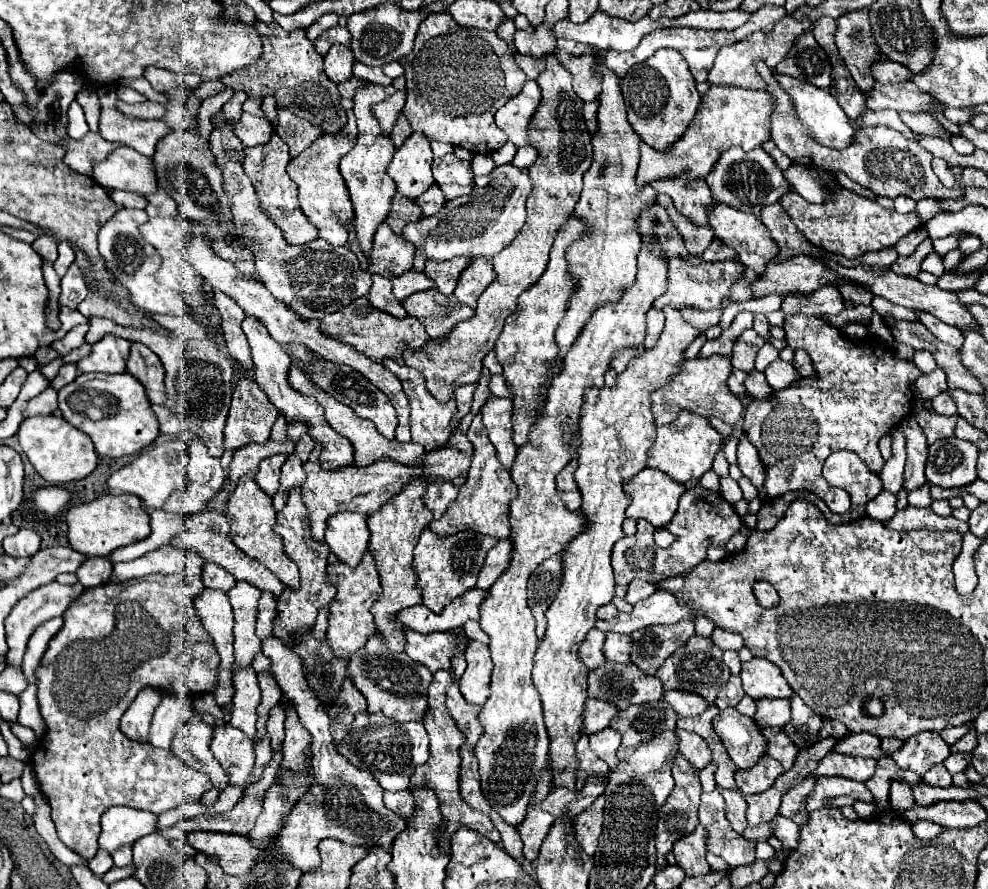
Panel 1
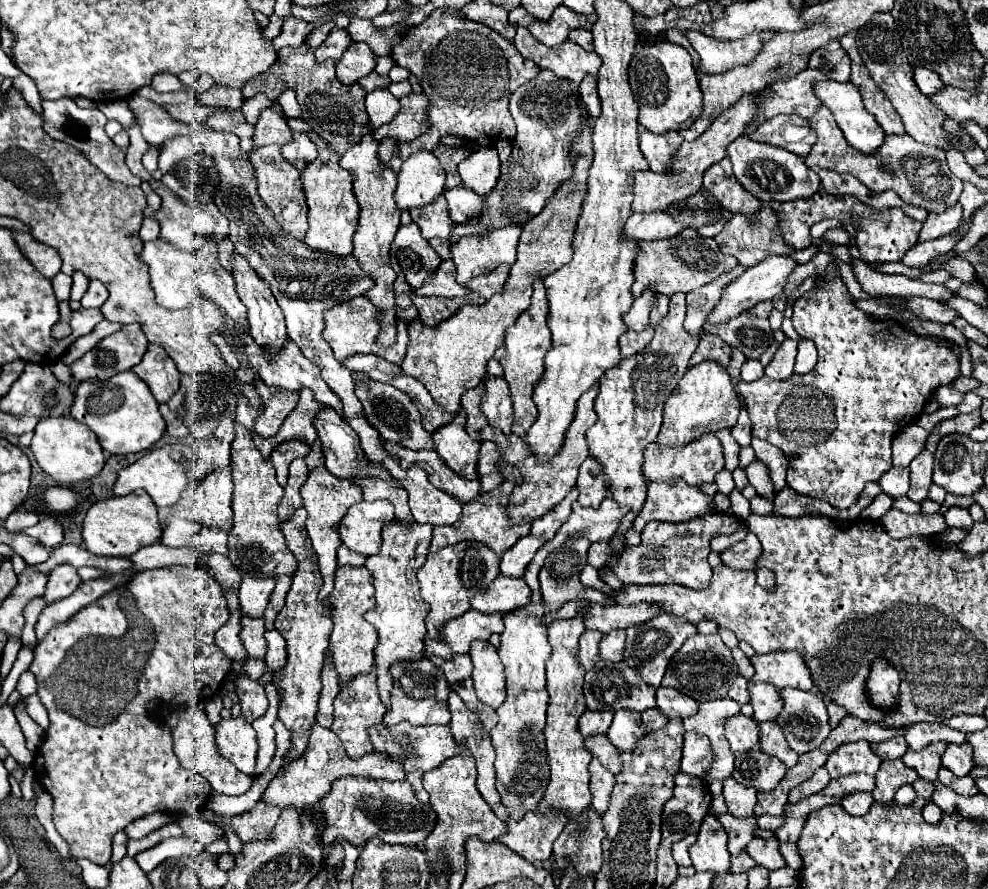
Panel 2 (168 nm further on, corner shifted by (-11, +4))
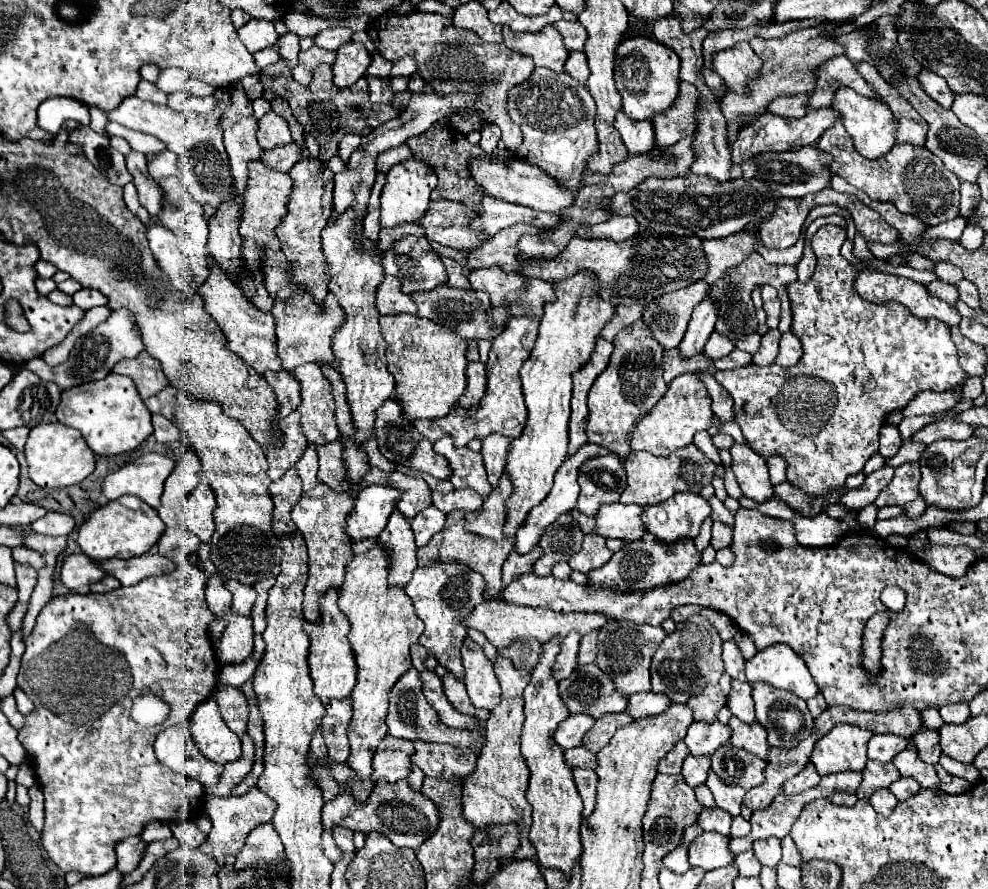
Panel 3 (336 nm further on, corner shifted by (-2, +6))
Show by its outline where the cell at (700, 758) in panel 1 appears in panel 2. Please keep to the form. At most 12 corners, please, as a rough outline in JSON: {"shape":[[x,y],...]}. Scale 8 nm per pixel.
{"shape":[[695,732],[683,736],[681,770],[703,778],[711,744]]}

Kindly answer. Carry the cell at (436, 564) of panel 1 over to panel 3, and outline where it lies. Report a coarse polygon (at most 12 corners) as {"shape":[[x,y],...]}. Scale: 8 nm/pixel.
{"shape":[[458,562],[416,568],[404,588],[418,642],[458,680],[464,620],[482,576]]}

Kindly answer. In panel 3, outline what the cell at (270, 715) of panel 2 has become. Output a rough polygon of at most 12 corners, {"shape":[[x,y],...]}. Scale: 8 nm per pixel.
{"shape":[[244,734],[242,758],[226,764],[218,786],[208,792],[230,796],[230,790],[250,772],[254,744]]}

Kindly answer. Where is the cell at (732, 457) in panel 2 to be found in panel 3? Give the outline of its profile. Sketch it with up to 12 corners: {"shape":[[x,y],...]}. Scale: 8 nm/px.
{"shape":[[706,432],[694,436],[694,446],[710,460],[718,460],[718,448]]}

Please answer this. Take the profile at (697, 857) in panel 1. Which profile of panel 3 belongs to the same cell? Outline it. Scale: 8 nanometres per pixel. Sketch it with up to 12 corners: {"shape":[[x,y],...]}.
{"shape":[[704,832],[690,844],[690,864],[704,870],[734,862],[730,838]]}

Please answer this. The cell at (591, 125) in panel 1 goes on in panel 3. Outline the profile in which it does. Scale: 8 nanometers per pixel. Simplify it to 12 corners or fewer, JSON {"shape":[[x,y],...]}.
{"shape":[[570,52],[564,70],[578,82],[590,76],[586,54]]}

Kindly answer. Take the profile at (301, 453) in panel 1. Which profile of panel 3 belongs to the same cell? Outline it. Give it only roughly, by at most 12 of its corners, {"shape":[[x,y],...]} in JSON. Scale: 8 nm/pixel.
{"shape":[[314,444],[296,462],[304,490],[318,484],[318,456]]}

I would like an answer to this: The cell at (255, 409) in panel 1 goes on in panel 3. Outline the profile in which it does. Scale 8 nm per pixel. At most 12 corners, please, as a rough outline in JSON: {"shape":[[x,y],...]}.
{"shape":[[266,372],[286,418],[300,406],[300,386],[290,372]]}

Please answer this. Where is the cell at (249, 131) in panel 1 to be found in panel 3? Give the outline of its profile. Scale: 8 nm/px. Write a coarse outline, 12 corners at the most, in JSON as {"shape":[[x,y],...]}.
{"shape":[[272,110],[258,120],[264,150],[292,142],[288,122]]}

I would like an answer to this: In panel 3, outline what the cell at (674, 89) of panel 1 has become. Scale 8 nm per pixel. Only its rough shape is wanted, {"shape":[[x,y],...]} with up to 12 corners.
{"shape":[[624,38],[614,60],[632,120],[666,112],[678,96],[674,50]]}

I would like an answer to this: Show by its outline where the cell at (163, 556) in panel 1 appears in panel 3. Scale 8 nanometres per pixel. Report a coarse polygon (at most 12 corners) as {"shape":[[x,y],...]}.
{"shape":[[218,684],[214,700],[226,726],[242,736],[248,704],[238,688]]}

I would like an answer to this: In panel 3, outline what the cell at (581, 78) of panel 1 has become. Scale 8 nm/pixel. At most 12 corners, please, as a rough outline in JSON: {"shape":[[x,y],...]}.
{"shape":[[554,26],[504,32],[504,44],[536,66],[564,72],[568,50]]}

